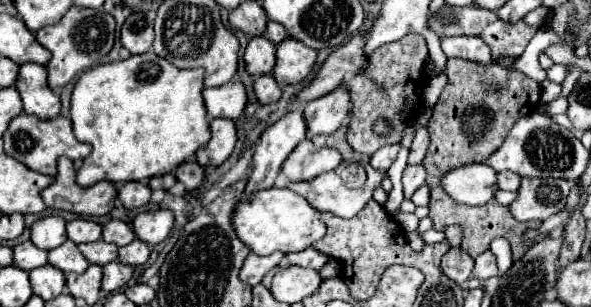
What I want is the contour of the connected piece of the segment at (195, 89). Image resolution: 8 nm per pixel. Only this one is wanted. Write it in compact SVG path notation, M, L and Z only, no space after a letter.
M153 51L85 71L71 95L71 121L75 137L83 143L91 143L93 151L77 171L77 183L91 187L102 180L116 184L151 179L173 171L177 165L193 157L195 151L211 139L207 109L203 103L203 77L205 69L177 69Z

